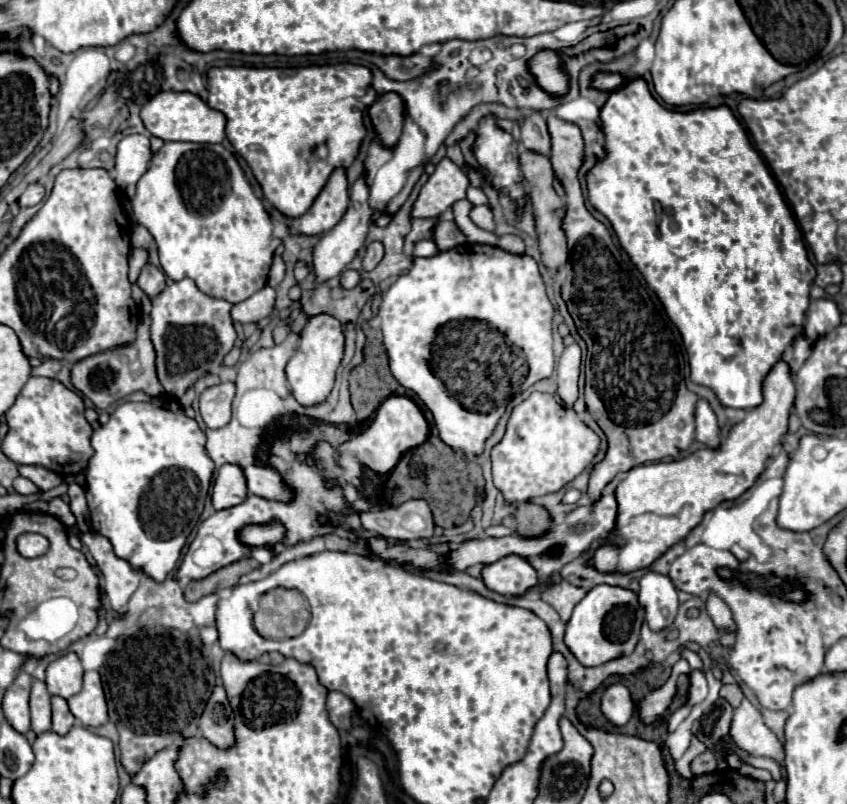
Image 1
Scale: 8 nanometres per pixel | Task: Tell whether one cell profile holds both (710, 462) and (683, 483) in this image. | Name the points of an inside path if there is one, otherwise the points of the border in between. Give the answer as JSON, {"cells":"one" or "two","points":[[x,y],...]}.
{"cells":"one","points":[[698,471]]}

